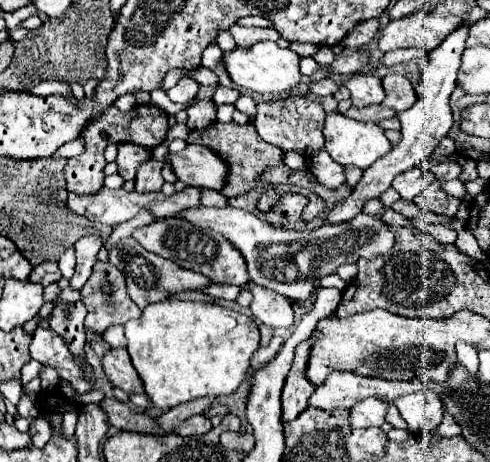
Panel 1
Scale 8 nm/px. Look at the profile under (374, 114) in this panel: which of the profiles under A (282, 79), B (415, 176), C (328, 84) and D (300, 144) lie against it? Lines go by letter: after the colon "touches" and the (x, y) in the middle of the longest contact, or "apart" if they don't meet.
A: apart
B: apart
C: apart
D: apart

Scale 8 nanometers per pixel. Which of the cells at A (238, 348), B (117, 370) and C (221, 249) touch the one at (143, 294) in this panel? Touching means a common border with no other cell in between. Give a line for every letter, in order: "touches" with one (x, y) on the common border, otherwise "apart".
A: touches (155, 302)
B: apart
C: touches (171, 260)

